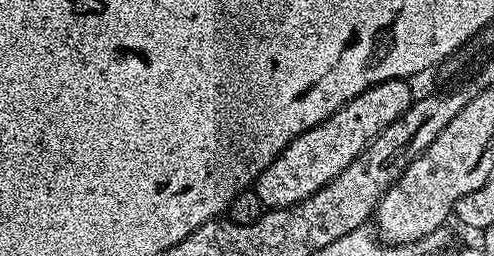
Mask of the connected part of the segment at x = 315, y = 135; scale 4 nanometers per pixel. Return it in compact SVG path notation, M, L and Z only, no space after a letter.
M391 79L375 83L370 89L358 93L358 97L346 101L346 105L342 105L342 109L338 109L330 117L326 117L326 121L322 121L318 125L314 125L314 129L303 131L298 137L294 137L290 141L290 145L286 145L283 153L270 165L266 165L264 172L255 181L254 190L258 193L260 200L264 202L265 208L289 207L318 193L318 189L322 189L322 185L334 181L334 177L338 177L338 173L342 173L342 169L346 169L346 165L350 165L350 161L354 161L354 157L358 157L358 153L362 153L366 149L366 145L370 141L374 141L374 137L378 137L378 133L382 133L382 129L386 129L386 125L398 121L398 117L402 117L402 113L406 113L406 109L410 109L410 105L414 102L412 85L407 79Z

